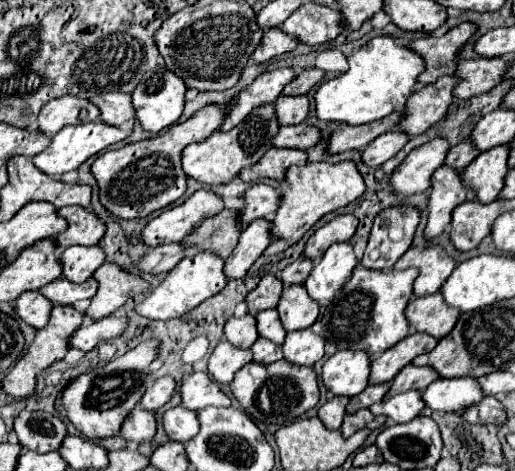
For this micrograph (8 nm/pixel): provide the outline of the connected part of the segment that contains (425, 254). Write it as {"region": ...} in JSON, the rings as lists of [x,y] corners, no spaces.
{"region":[[[428,244],[424,248],[412,246],[410,250],[406,250],[406,254],[394,264],[394,268],[396,270],[418,268],[420,276],[414,282],[414,294],[426,296],[426,294],[434,294],[442,288],[446,278],[456,268],[456,262],[444,252],[442,246]]]}

